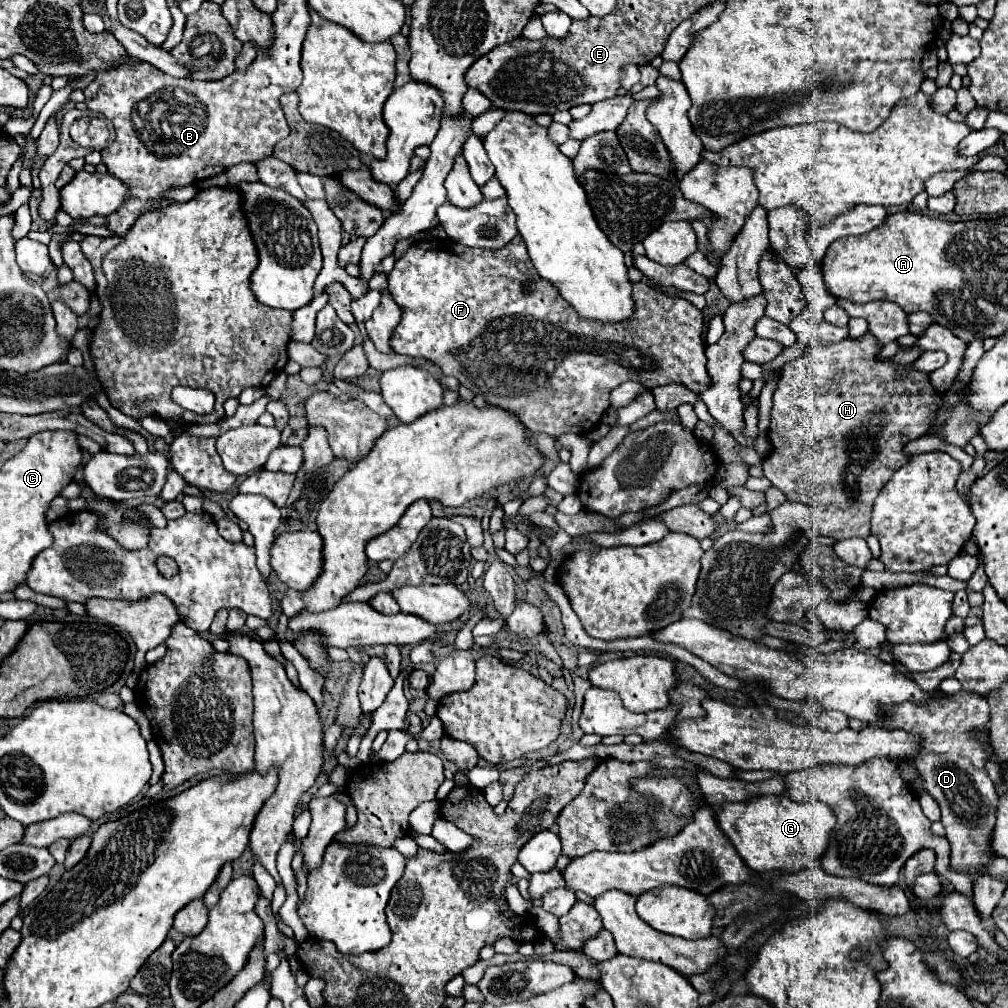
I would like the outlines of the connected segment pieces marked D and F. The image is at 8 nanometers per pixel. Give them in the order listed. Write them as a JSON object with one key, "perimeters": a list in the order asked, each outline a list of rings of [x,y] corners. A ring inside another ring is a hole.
{"perimeters":[[[[967,690],[945,696],[929,706],[901,704],[891,708],[883,718],[885,728],[903,728],[923,738],[923,750],[915,760],[915,766],[925,780],[925,790],[941,806],[941,824],[947,830],[947,840],[951,844],[949,866],[951,870],[969,876],[973,882],[985,876],[979,872],[979,868],[989,866],[995,860],[995,852],[991,852],[991,832],[997,820],[999,796],[995,792],[995,784],[987,780],[985,746],[979,744],[979,740],[971,740],[971,732],[977,728],[985,732],[987,724],[987,700]]],[[[521,236],[501,250],[467,248],[463,244],[451,244],[451,250],[445,250],[439,238],[415,242],[395,262],[387,280],[391,296],[403,308],[401,322],[391,336],[391,348],[397,354],[423,356],[435,362],[473,394],[481,394],[487,404],[515,414],[531,432],[545,432],[557,438],[565,432],[585,434],[593,430],[609,408],[611,390],[627,380],[641,382],[649,390],[669,382],[683,382],[699,394],[709,386],[699,308],[683,298],[657,292],[645,282],[637,282],[633,284],[637,306],[633,320],[621,324],[581,320],[571,304],[559,296],[557,288],[535,272]],[[591,350],[615,350],[617,362]]]]}

